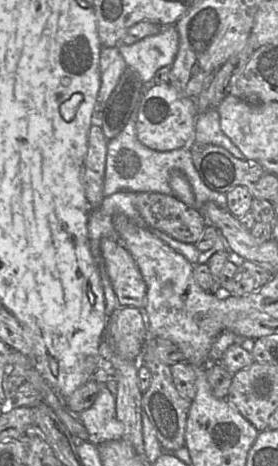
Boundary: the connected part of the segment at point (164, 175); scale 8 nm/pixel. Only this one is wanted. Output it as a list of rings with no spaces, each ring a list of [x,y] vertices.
[[[135,111],[124,129],[107,143],[106,169],[104,177],[104,197],[110,196],[119,191],[133,193],[155,192],[164,195],[173,195],[169,185],[170,175],[174,171],[181,172],[190,183],[196,199],[196,205],[202,206],[211,201],[221,208],[226,208],[226,194],[219,193],[208,188],[198,174],[191,152],[186,148],[176,149],[167,152],[159,152],[144,146],[137,138]]]

